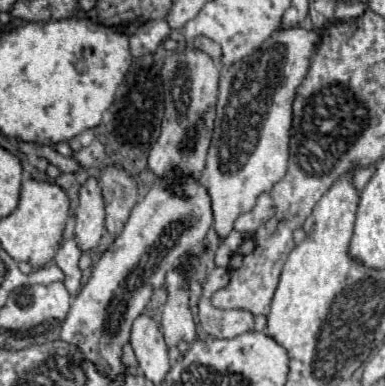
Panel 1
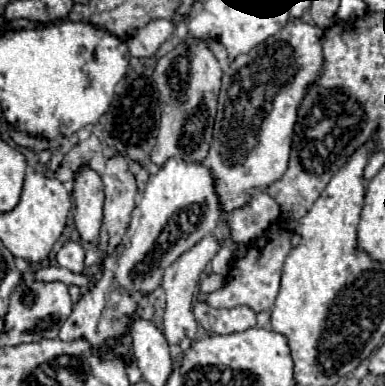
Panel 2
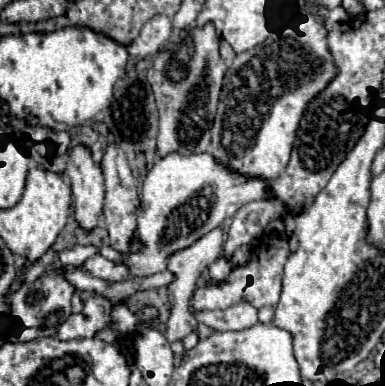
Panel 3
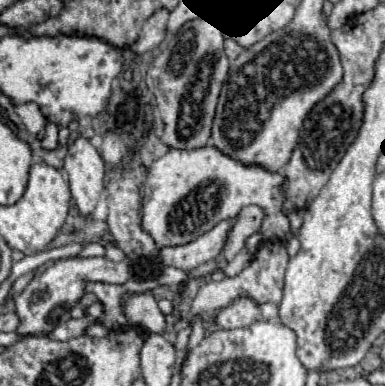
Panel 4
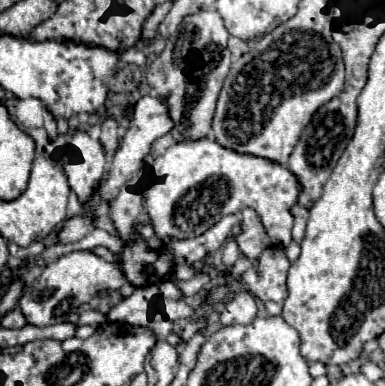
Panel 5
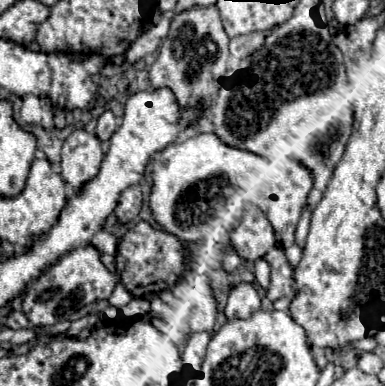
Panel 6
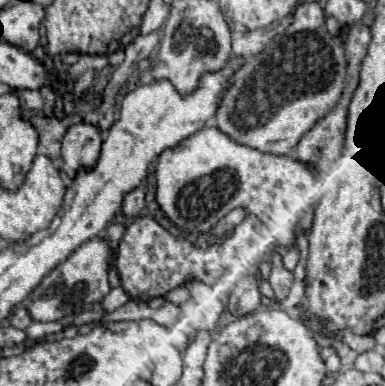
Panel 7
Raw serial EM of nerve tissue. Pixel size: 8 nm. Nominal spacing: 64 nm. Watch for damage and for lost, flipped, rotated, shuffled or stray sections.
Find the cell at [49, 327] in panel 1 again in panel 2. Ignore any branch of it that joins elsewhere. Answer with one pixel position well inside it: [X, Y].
[37, 310]

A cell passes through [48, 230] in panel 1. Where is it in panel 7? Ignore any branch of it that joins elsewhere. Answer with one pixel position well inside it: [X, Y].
[14, 214]

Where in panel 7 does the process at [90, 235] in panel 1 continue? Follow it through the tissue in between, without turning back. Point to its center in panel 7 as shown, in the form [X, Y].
[82, 143]

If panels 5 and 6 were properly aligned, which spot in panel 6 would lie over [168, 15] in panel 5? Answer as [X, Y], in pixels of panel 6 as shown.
[165, 18]

